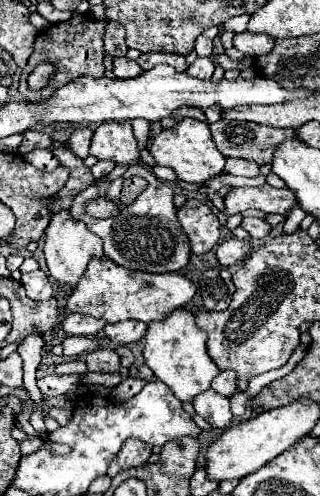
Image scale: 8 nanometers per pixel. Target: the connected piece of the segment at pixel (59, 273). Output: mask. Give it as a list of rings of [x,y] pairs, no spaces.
[[[59,209],[59,211],[51,211],[51,221],[49,221],[49,227],[45,229],[43,251],[45,251],[45,259],[47,259],[51,277],[59,283],[75,285],[79,281],[81,273],[85,271],[89,257],[103,255],[103,245],[101,245],[101,239],[95,233],[91,233],[83,221],[75,221],[71,217],[69,209]]]

